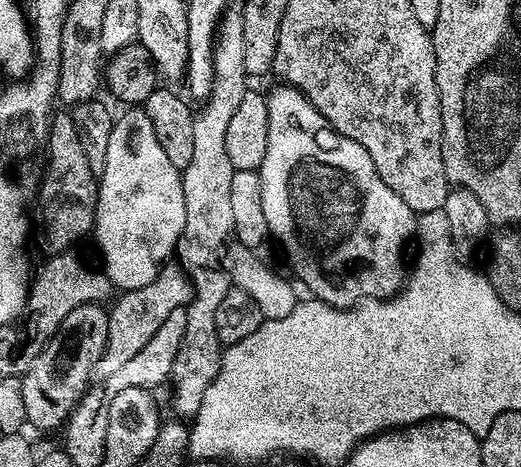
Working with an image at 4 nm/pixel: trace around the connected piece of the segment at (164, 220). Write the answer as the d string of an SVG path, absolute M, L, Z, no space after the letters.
M143 107L129 108L132 108L129 112L115 117L110 131L105 170L98 176L94 229L96 244L104 255L102 271L113 289L120 288L124 292L154 282L162 265L175 253L186 226L181 169L166 158Z

